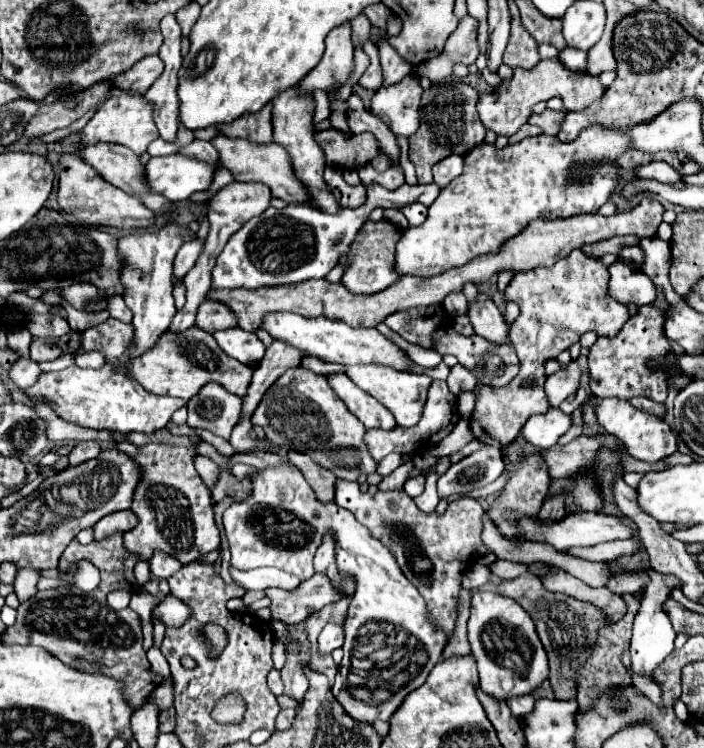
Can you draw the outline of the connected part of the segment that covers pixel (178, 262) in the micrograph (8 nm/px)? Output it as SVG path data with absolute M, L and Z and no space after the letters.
M192 239L192 241L182 243L182 247L174 259L174 277L176 279L182 279L194 267L196 259L202 253L202 245L204 245L202 239Z

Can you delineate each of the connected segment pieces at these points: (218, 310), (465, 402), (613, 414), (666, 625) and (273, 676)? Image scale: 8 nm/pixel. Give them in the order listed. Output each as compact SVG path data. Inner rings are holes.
M206 299L198 307L194 327L202 329L206 333L216 333L216 331L230 329L230 327L236 327L236 325L234 325L234 315L230 315L226 311L226 307L222 307L222 303Z
M464 391L464 393L458 397L456 405L458 405L458 411L460 411L462 417L470 419L470 415L472 415L472 411L474 411L474 399L476 399L476 393L474 393L474 391Z
M594 397L594 413L596 413L598 423L606 429L606 433L616 435L626 445L626 451L634 459L654 463L654 461L660 461L668 455L672 455L678 449L678 437L670 429L670 425L664 419L658 419L656 415L650 415L646 411L632 407L630 401L622 401L616 397L610 397L610 399Z
M648 569L648 575L650 575L650 583L648 583L644 599L640 603L640 611L634 619L634 633L632 633L632 643L630 643L632 667L634 667L636 673L642 673L646 677L650 677L650 671L654 671L662 663L662 659L666 655L670 655L672 649L674 649L676 631L672 629L672 623L670 623L666 611L662 609L662 605L674 589L682 587L682 581L674 575L664 575L664 573L658 573L654 569Z
M272 669L272 671L270 671L270 673L268 674L267 684L270 691L272 691L274 695L276 696L283 695L284 685L281 680L280 673L278 673L276 669Z

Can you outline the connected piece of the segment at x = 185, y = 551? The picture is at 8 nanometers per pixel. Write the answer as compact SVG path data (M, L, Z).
M190 435L190 439L194 443L190 447L146 443L132 457L142 469L130 507L138 517L138 525L124 533L124 547L128 553L138 555L140 561L148 561L154 551L164 551L174 555L182 565L188 565L200 555L220 547L220 531L214 523L212 503L208 501L210 491L194 469L194 457L198 455L196 445L202 439L198 435Z

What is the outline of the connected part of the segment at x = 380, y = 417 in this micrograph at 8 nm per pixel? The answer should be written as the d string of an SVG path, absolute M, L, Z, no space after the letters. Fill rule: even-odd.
M332 375L328 377L328 383L336 391L336 395L346 403L348 411L352 411L364 423L366 429L394 429L396 427L394 415L382 403L378 403L372 395L356 387L350 377Z

